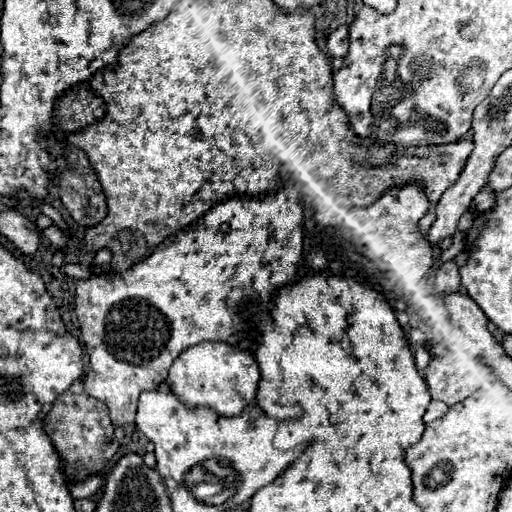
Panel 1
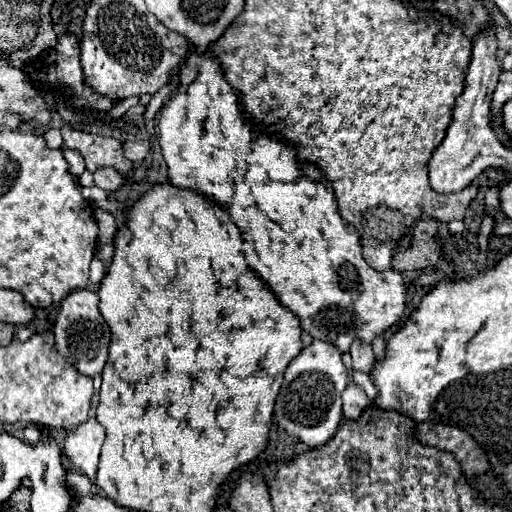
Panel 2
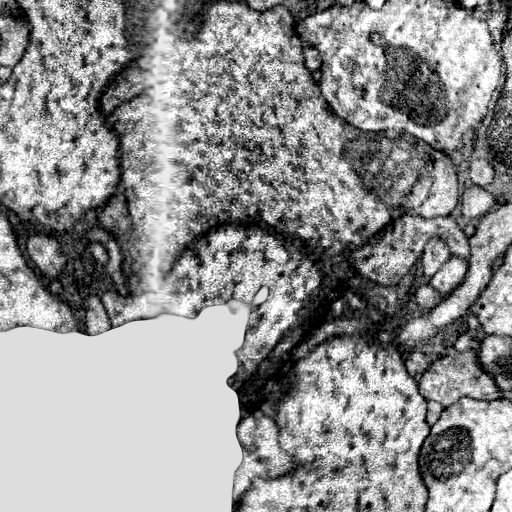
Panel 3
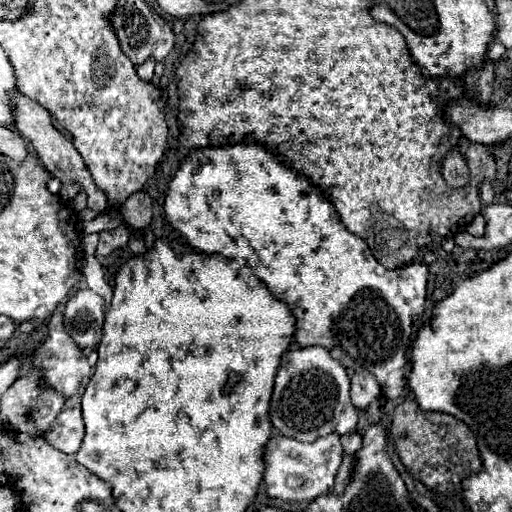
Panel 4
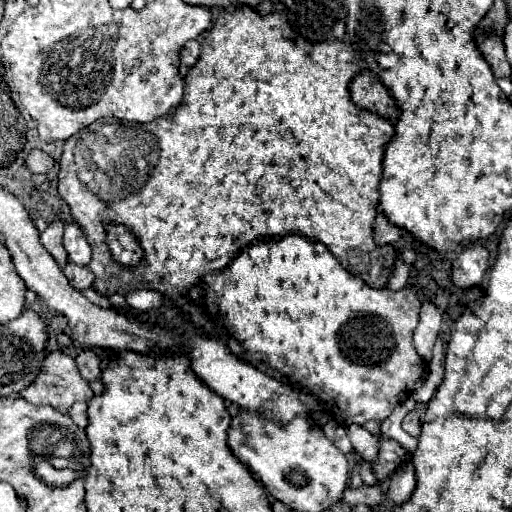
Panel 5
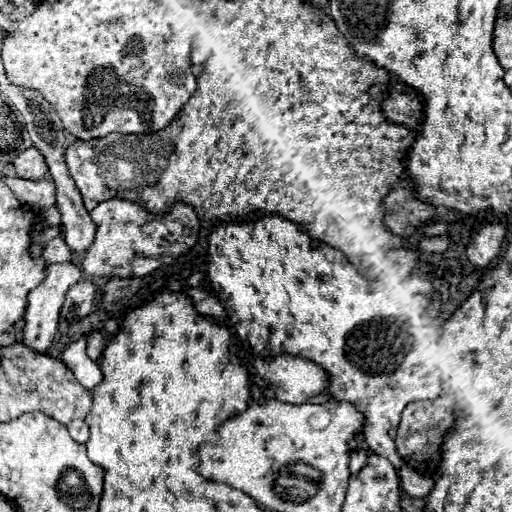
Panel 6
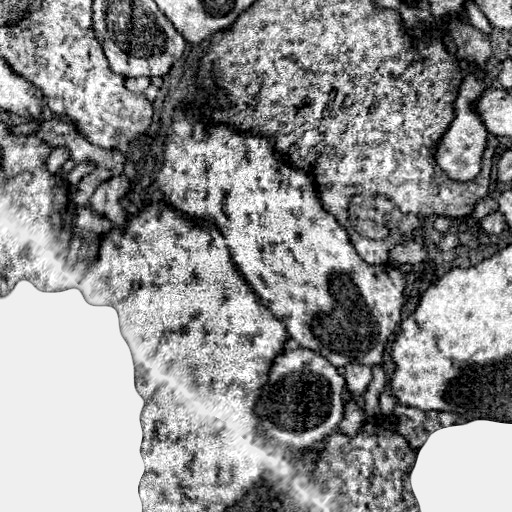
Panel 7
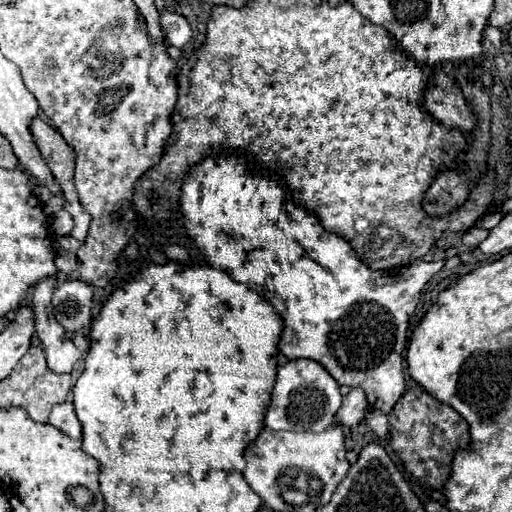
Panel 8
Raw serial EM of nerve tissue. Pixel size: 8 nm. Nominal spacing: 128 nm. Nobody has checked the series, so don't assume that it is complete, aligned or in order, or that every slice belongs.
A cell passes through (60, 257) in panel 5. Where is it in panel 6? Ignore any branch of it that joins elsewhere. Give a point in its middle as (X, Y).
(44, 303)

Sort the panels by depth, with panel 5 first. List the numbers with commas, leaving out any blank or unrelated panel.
5, 3, 6, 1, 8, 4, 7, 2

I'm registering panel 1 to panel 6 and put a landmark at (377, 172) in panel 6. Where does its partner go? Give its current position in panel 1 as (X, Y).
(120, 173)

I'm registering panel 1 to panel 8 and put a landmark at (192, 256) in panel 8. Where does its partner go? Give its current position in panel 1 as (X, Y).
(308, 248)

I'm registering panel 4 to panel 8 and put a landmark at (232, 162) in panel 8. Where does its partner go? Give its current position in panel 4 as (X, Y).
(231, 166)

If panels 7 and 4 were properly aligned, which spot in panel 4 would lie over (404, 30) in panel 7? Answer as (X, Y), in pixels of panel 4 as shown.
(413, 37)

